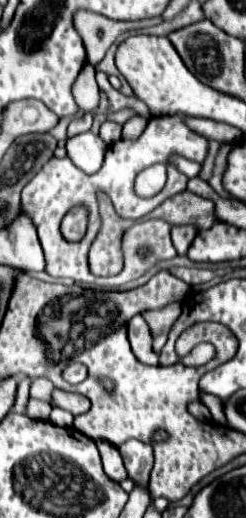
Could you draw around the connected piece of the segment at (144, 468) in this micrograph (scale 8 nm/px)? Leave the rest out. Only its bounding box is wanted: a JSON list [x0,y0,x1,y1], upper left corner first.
[118,440,154,490]

